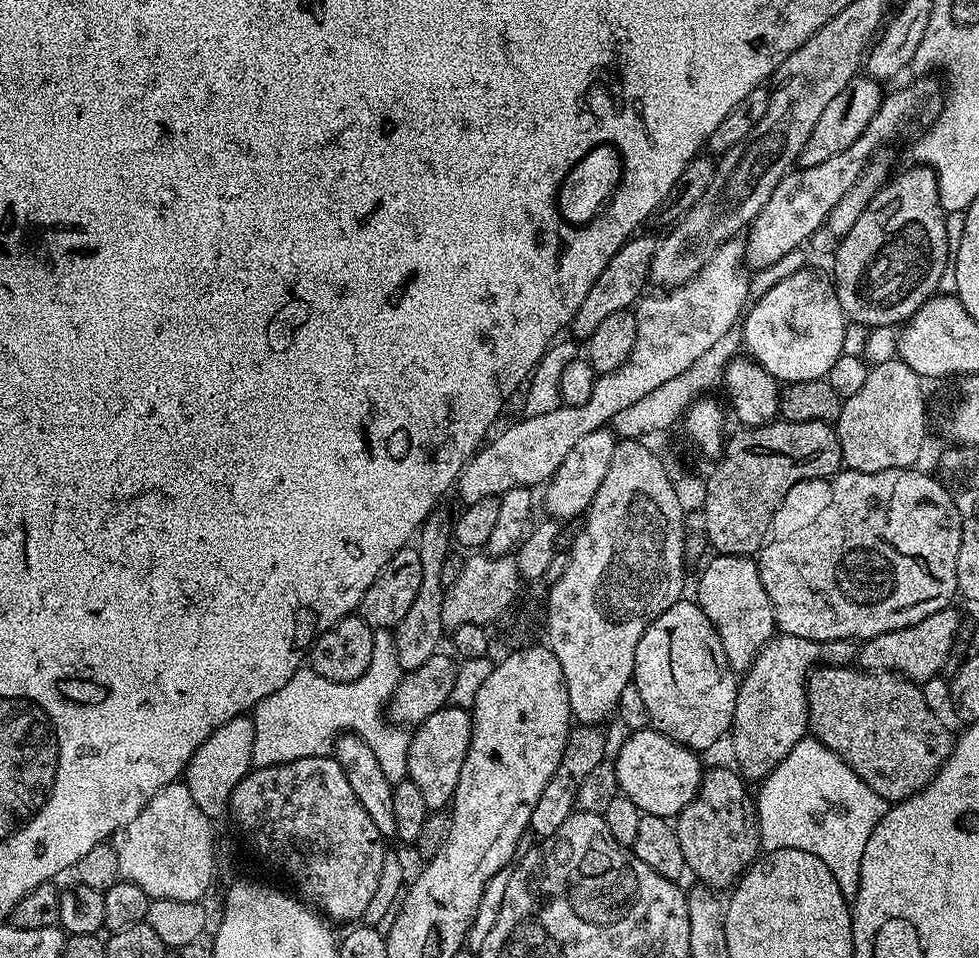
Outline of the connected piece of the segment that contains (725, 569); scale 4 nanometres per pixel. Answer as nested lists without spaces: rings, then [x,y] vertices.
[[[713,555],[713,560],[704,568],[700,581],[696,584],[695,603],[710,618],[726,650],[726,662],[733,672],[747,672],[754,658],[777,635],[778,629],[766,586],[762,586],[760,565],[752,556]]]

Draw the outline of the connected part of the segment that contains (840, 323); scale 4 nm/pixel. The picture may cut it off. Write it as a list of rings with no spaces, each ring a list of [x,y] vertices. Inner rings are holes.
[[[804,267],[773,286],[747,309],[742,320],[747,355],[781,382],[825,379],[830,366],[845,351],[846,317],[838,302],[836,285],[825,273],[824,277],[811,270]]]

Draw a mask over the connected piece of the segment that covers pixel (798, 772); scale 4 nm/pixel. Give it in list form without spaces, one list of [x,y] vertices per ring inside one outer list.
[[[811,734],[800,740],[798,746],[794,746],[794,750],[790,750],[790,754],[786,754],[786,758],[782,758],[782,762],[778,762],[778,766],[769,776],[765,776],[763,780],[759,781],[758,788],[760,788],[760,793],[755,793],[754,807],[761,849],[764,852],[806,850],[806,854],[814,854],[814,858],[822,858],[822,862],[826,862],[826,870],[830,870],[830,874],[834,874],[834,882],[838,882],[838,890],[842,890],[842,894],[848,901],[855,900],[858,894],[858,882],[862,874],[862,854],[866,850],[866,842],[870,838],[870,834],[874,834],[874,826],[878,826],[878,822],[887,814],[890,807],[889,801],[882,799],[878,794],[874,794],[874,790],[870,790],[870,786],[866,786],[866,782],[862,782],[862,778],[858,778],[858,774],[854,774],[854,770],[850,770],[850,766],[846,766],[846,762],[842,762],[842,758],[838,758],[838,754],[834,754]]]

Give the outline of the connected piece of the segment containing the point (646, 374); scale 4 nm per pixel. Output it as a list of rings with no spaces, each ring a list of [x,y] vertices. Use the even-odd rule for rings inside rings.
[[[733,238],[726,241],[711,262],[685,284],[661,291],[661,296],[645,295],[634,308],[638,338],[624,365],[616,372],[597,375],[586,402],[561,406],[550,410],[550,414],[524,416],[501,436],[493,435],[460,471],[458,492],[460,488],[463,503],[470,505],[487,496],[499,498],[506,490],[543,485],[586,434],[594,434],[594,430],[609,425],[614,414],[633,405],[638,398],[645,397],[670,378],[678,378],[678,374],[689,370],[722,334],[737,327],[750,300],[750,272],[745,260],[745,241]]]

